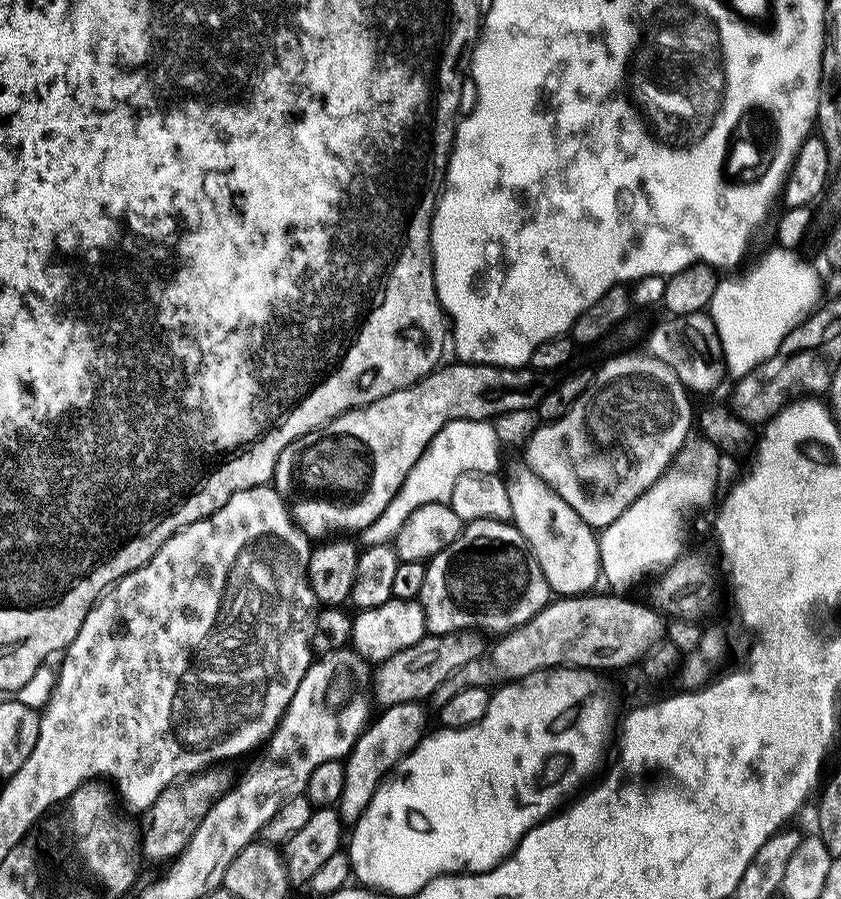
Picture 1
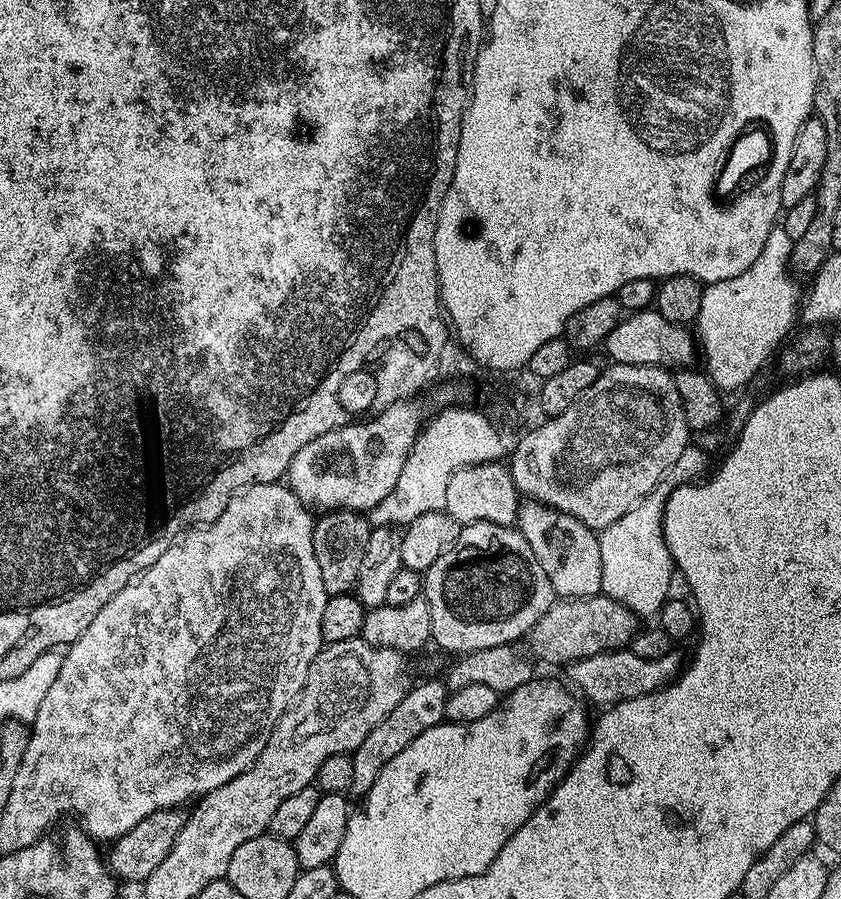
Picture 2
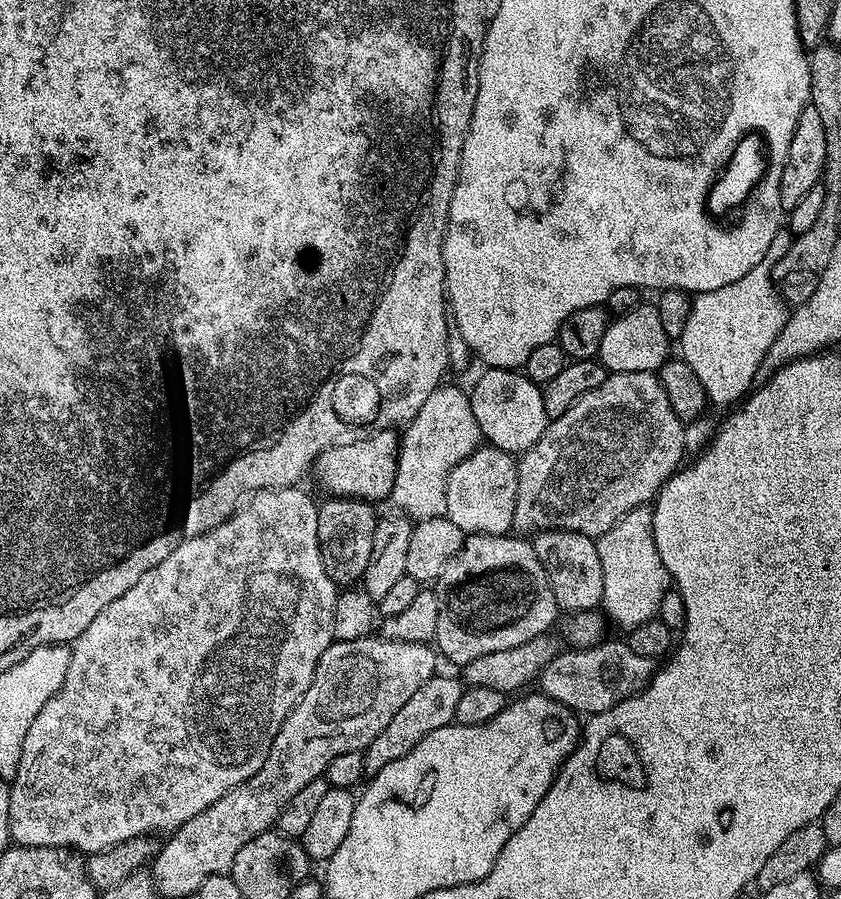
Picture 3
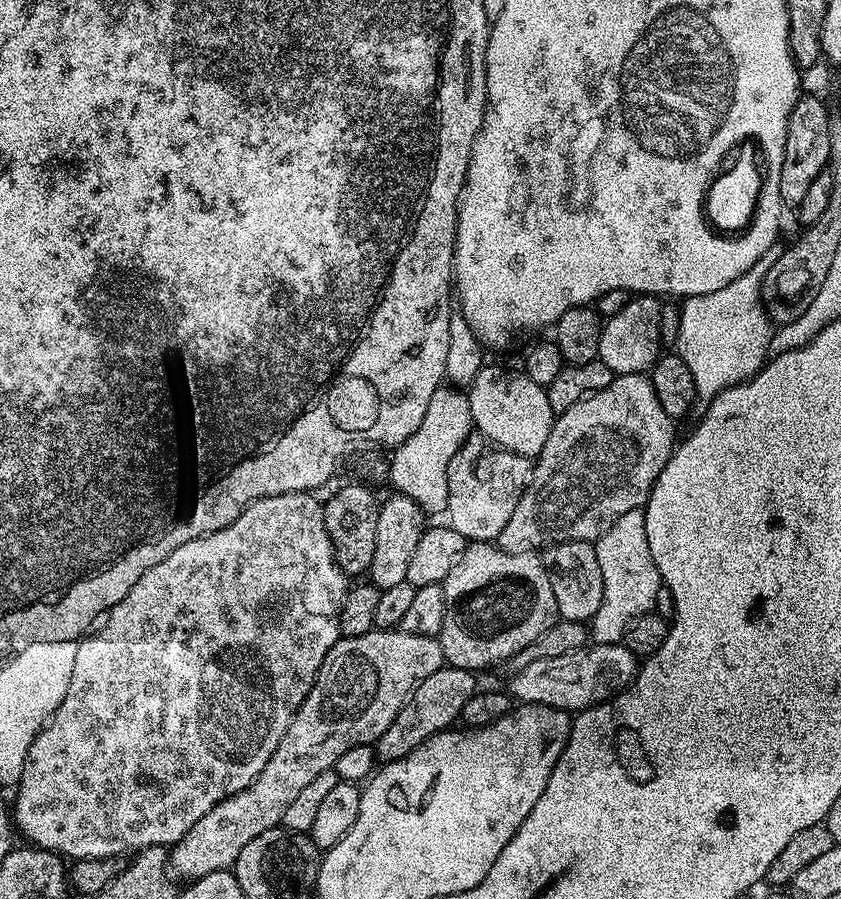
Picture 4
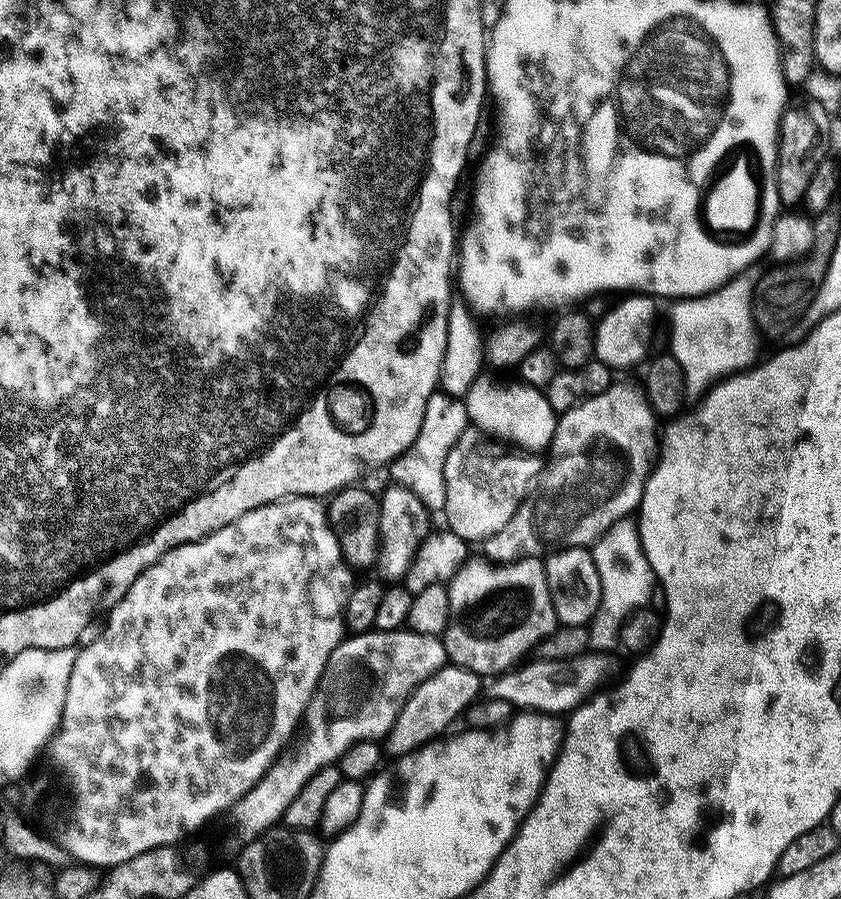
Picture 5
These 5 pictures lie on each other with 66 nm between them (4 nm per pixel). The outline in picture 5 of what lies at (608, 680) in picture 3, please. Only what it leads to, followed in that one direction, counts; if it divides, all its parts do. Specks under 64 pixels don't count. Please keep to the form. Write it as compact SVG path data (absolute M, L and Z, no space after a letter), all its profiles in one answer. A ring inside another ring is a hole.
M583 654L569 660L539 659L533 664L524 662L507 672L501 672L491 681L491 699L510 702L516 710L549 714L571 713L573 708L577 708L588 698L592 690L590 688L603 678L609 657L604 654Z

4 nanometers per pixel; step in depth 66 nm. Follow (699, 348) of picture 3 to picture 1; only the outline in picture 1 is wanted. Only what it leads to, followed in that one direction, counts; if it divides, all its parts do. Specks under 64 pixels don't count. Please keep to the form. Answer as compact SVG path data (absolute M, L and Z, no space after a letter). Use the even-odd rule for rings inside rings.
M779 244L773 247L742 278L721 279L708 307L708 315L715 325L721 344L725 371L736 380L768 361L777 352L782 339L814 313L822 298L820 292L823 293L824 282L822 276L820 280L817 270L800 258L795 249Z

